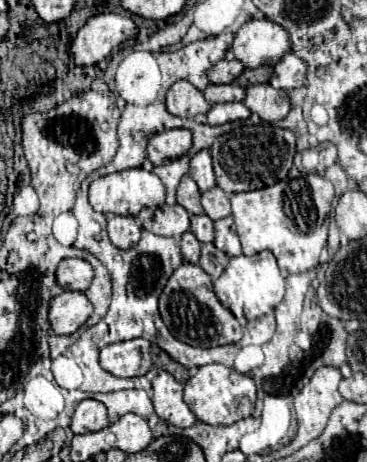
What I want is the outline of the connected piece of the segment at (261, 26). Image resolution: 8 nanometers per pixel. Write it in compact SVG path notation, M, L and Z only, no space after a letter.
M250 19L236 33L230 49L250 69L276 65L290 51L290 35L274 21Z

